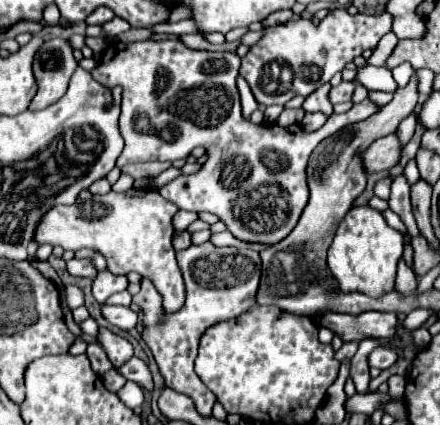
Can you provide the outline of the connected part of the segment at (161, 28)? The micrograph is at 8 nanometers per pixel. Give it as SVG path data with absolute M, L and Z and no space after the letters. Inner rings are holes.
M181 20L177 24L157 24L157 26L151 26L153 32L167 32L167 34L189 34L189 32L199 32L193 24L193 20Z

